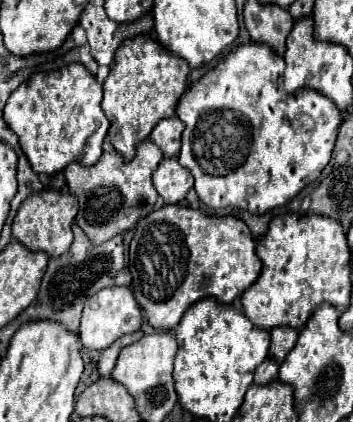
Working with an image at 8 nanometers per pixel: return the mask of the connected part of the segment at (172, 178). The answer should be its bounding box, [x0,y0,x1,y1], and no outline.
[154,157,192,203]

